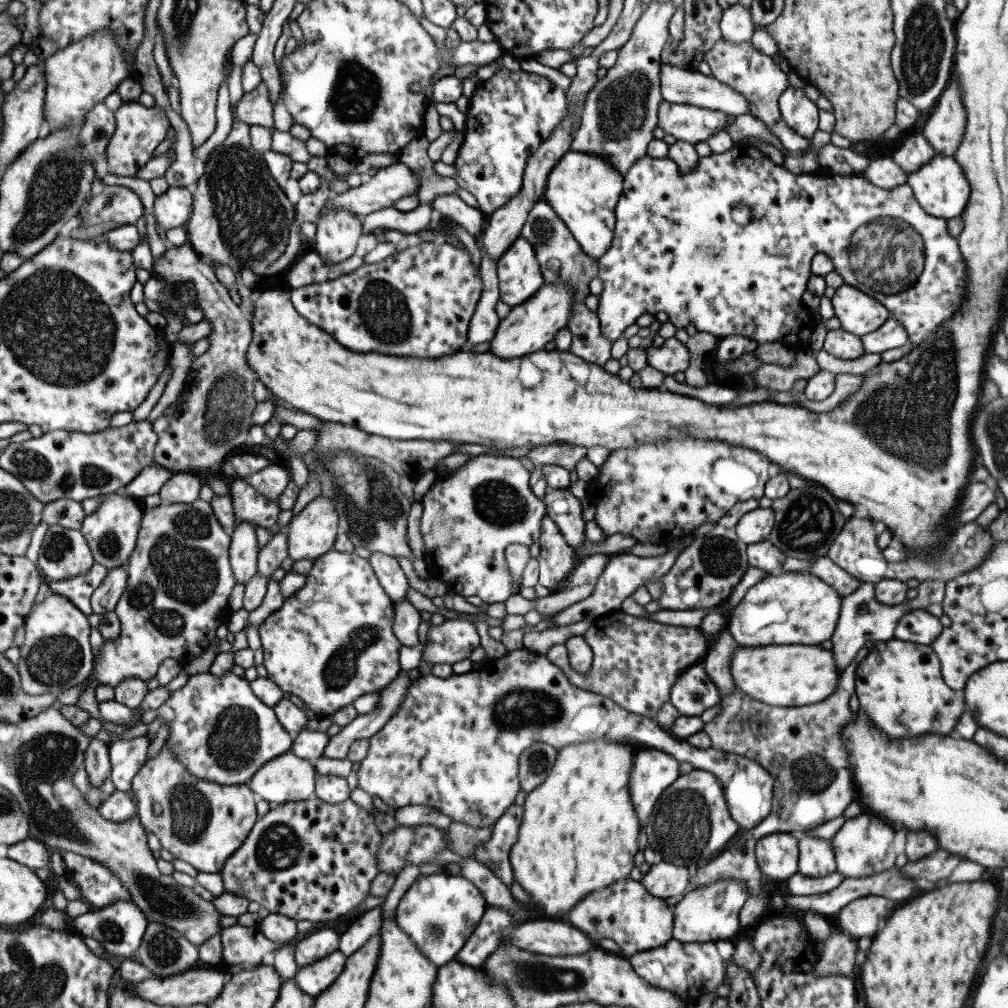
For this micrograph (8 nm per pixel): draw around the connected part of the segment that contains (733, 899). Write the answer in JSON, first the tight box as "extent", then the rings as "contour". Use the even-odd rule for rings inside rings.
{"extent":[672,879,747,943],"contour":[[[721,879],[692,888],[673,906],[672,938],[682,943],[714,943],[731,940],[739,926],[738,912],[747,900],[747,884],[735,879]]]}

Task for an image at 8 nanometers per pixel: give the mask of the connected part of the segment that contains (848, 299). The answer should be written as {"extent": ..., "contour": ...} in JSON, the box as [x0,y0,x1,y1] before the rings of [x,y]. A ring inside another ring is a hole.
{"extent":[830,283,890,337],"contour":[[[845,283],[835,289],[830,303],[840,328],[858,337],[879,328],[890,317],[877,300]]]}

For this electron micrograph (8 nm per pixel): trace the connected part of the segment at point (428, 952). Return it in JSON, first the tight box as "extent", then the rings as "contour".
{"extent":[394,874,487,968],"contour":[[[418,874],[395,907],[394,921],[437,968],[454,959],[467,937],[473,932],[487,906],[481,892],[462,876]]]}

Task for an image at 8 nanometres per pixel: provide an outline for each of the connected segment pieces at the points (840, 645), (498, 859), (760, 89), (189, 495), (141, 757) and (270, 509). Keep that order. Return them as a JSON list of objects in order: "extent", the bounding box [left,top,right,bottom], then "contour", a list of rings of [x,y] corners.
[{"extent":[831,583,909,670],"contour":[[[861,583],[853,593],[841,597],[841,608],[839,609],[835,632],[831,636],[833,656],[835,656],[839,670],[843,670],[853,660],[853,654],[857,654],[857,650],[865,644],[865,640],[874,642],[892,639],[899,619],[909,611],[906,601],[891,606],[879,603],[875,600],[873,584],[870,583]]]},{"extent":[472,803,522,887],"contour":[[[511,803],[493,823],[489,839],[483,845],[479,845],[472,856],[478,863],[492,871],[505,884],[505,887],[515,882],[511,865],[509,865],[509,850],[517,840],[521,816],[522,807]]]},{"extent":[702,38,810,153],"contour":[[[719,38],[714,46],[705,52],[702,61],[706,62],[711,69],[711,76],[718,82],[727,84],[749,101],[749,114],[763,121],[765,127],[771,131],[771,135],[780,142],[780,147],[784,153],[801,153],[810,146],[810,140],[795,133],[781,119],[778,111],[777,99],[781,92],[788,86],[787,75],[778,69],[777,64],[769,56],[759,54],[749,41],[742,44],[730,44],[723,38]]]},{"extent":[159,473,202,504],"contour":[[[173,473],[159,488],[159,499],[167,500],[172,504],[189,504],[198,499],[198,491],[202,483],[189,473]]]},{"extent":[107,736,148,791],"contour":[[[146,736],[130,740],[117,738],[115,742],[109,743],[107,748],[111,770],[108,778],[111,779],[115,790],[130,791],[131,779],[147,760],[148,745]]]},{"extent":[228,479,280,539],"contour":[[[234,479],[228,485],[228,494],[233,510],[235,524],[247,522],[257,527],[270,529],[273,539],[278,532],[275,521],[280,509],[277,502],[266,500],[259,493],[247,487],[245,479]]]}]

